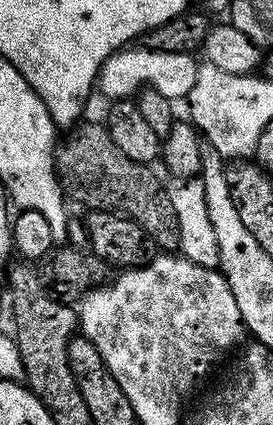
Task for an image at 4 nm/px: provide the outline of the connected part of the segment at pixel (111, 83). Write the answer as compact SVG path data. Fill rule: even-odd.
M125 47L111 53L104 61L98 74L98 89L111 99L132 99L145 87L160 92L173 103L187 98L190 87L194 87L197 58L191 53L171 53L170 51L154 51L143 47Z

